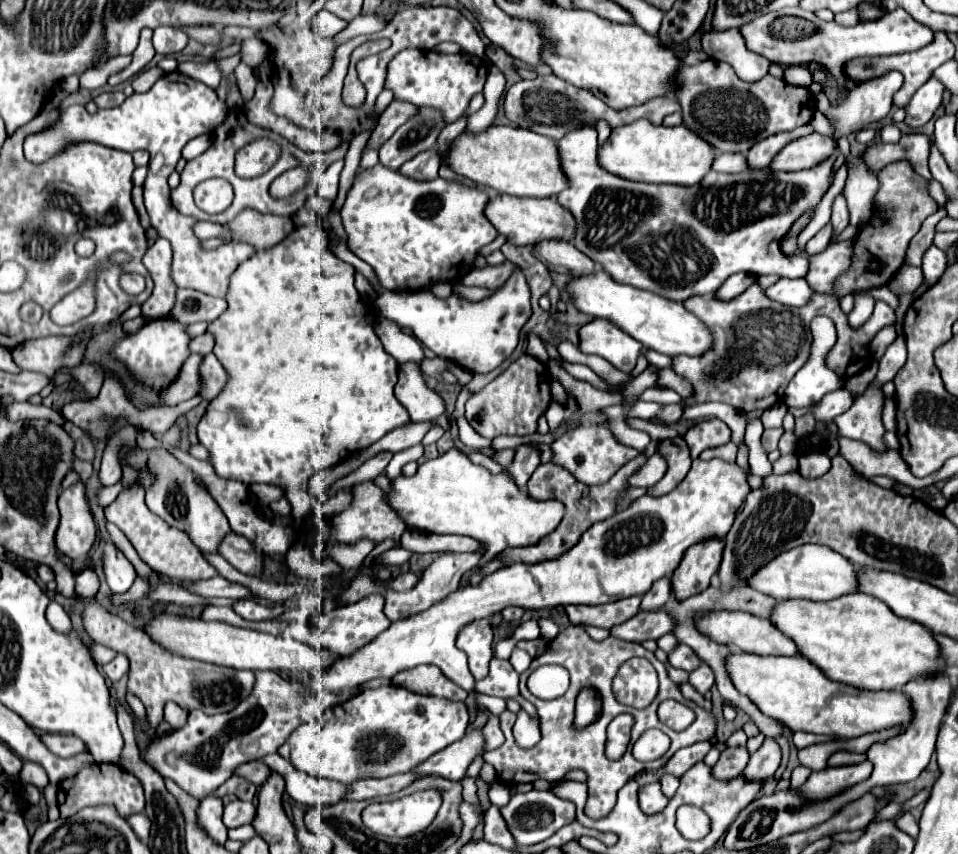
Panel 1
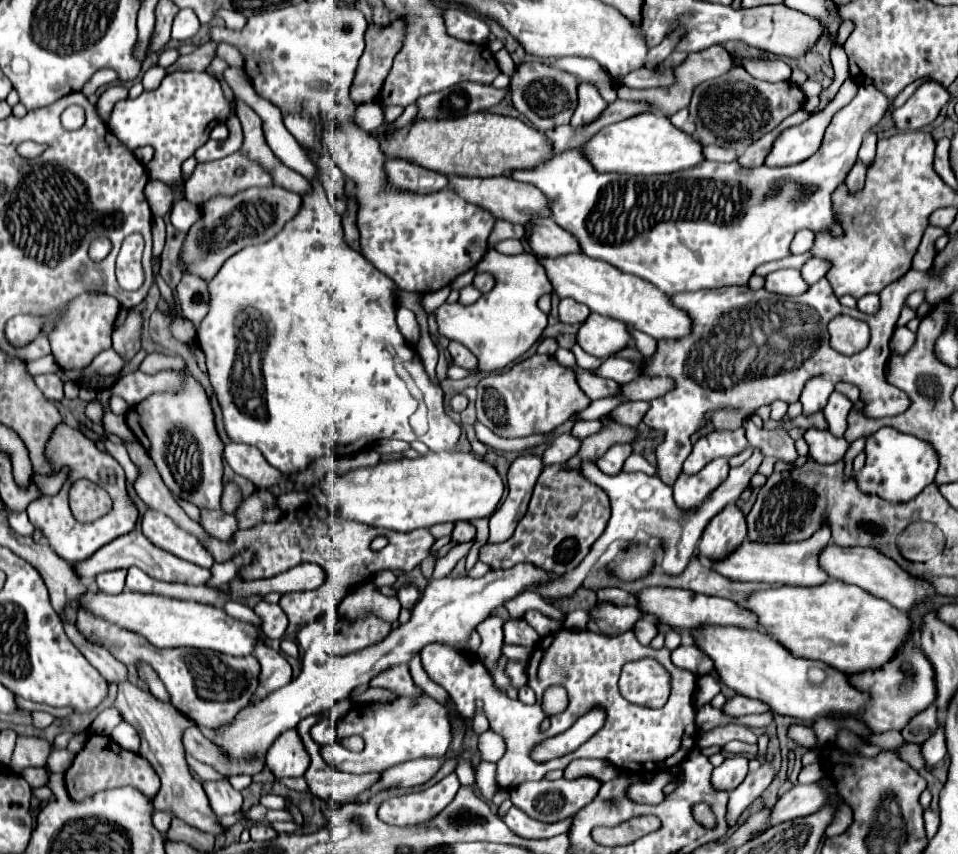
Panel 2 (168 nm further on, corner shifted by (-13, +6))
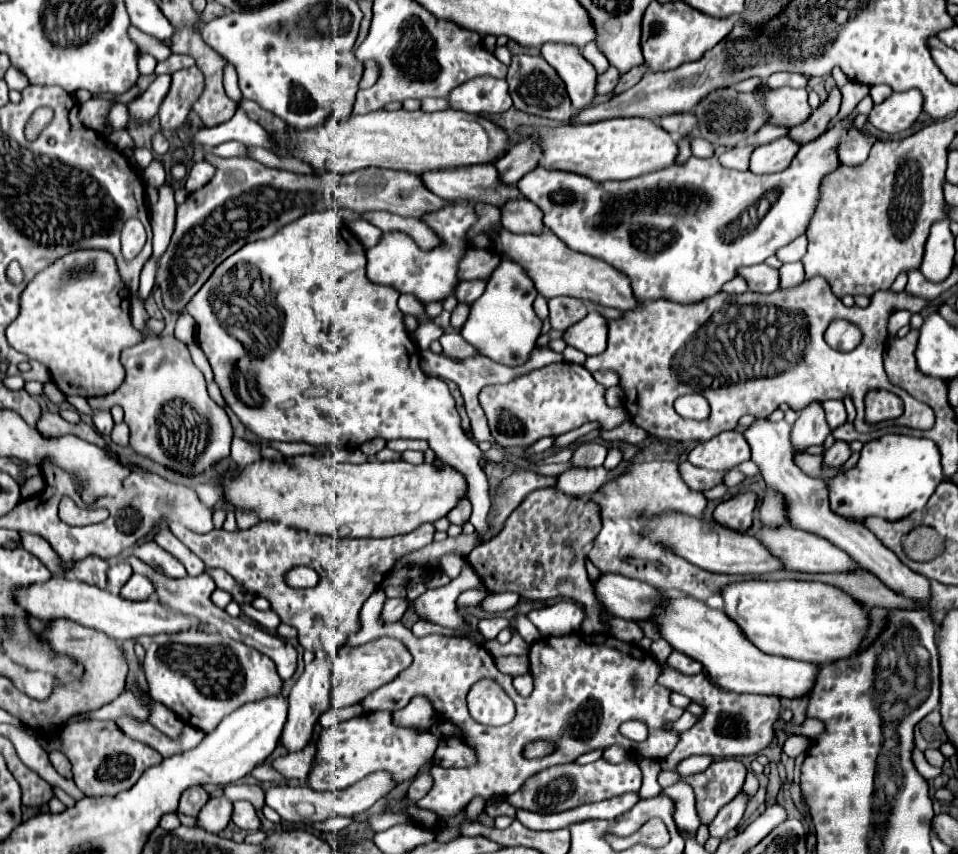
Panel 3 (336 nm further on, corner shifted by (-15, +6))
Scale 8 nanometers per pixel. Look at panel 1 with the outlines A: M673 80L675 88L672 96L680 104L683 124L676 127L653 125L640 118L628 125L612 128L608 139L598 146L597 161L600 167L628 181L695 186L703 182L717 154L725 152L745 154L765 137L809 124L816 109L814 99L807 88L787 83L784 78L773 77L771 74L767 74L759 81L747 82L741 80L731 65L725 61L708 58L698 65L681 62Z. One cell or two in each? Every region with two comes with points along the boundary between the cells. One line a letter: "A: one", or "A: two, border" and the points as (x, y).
A: two, border (682, 124), (703, 138), (716, 154)

